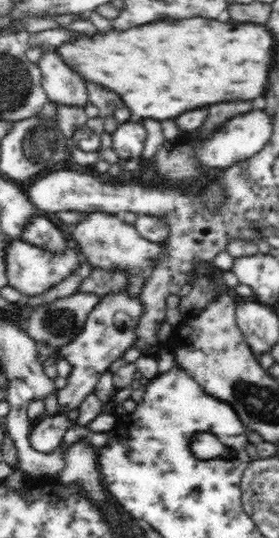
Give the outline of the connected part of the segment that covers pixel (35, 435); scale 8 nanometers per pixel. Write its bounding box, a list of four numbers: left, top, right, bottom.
[29,407,76,452]

